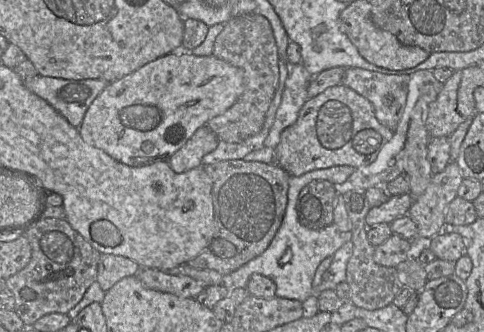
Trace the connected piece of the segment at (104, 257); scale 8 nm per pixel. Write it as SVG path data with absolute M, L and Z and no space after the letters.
M101 254L98 262L97 281L101 289L106 292L119 280L128 276L135 276L140 265L135 261L113 254Z

